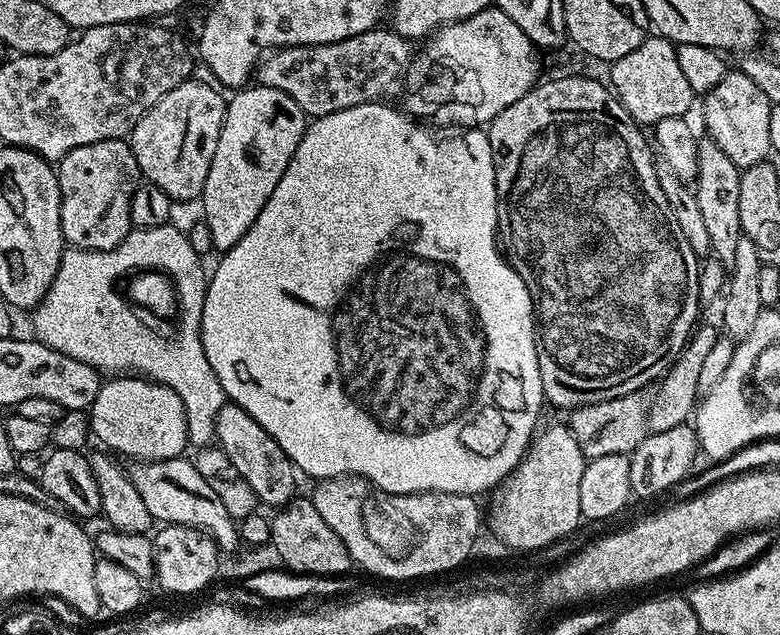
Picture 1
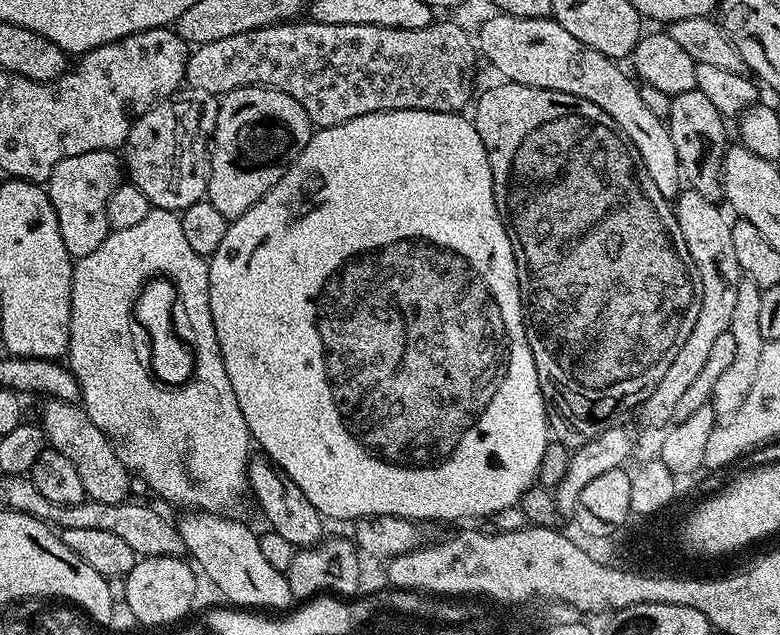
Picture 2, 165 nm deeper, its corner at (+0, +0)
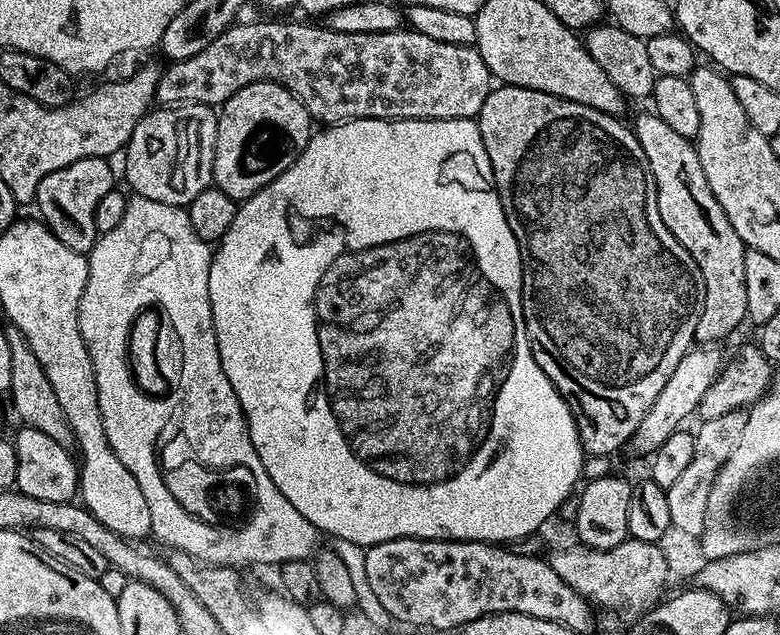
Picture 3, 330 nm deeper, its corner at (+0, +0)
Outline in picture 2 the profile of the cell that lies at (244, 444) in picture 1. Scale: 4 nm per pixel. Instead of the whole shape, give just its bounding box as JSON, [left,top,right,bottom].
[248,454,325,549]

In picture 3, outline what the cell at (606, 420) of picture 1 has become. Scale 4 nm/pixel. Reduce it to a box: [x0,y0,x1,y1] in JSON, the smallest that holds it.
[634,110,748,346]

